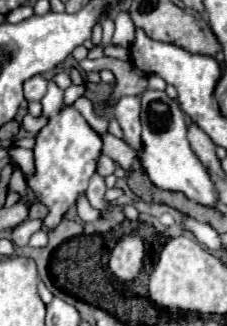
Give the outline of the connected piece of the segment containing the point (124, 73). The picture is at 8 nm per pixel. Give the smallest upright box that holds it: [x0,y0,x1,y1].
[79,58,147,106]

